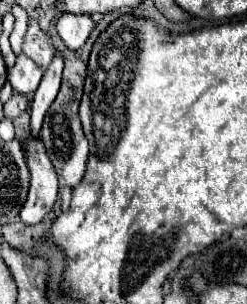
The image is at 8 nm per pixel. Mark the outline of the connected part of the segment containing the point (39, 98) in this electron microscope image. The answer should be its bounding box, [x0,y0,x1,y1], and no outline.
[31,52,63,136]

